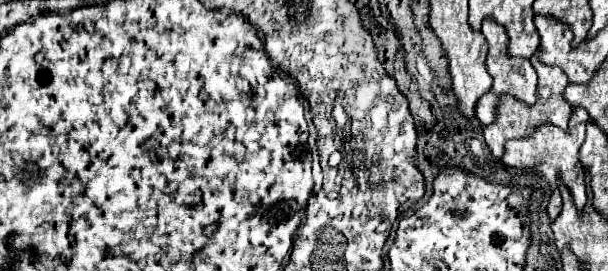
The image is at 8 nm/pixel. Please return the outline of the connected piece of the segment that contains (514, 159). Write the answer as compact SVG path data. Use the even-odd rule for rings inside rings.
M573 107L573 113L571 113L571 119L569 119L569 131L563 131L551 123L545 123L545 125L539 125L533 133L529 133L527 137L521 137L521 139L511 139L505 143L505 155L501 157L505 165L511 165L511 167L523 167L523 169L535 169L539 175L545 177L545 181L549 183L549 187L553 189L553 195L551 195L551 201L549 201L549 217L555 219L561 211L561 195L557 191L557 179L561 179L561 183L565 187L569 187L569 191L573 193L573 201L577 205L577 209L581 211L587 203L587 197L585 197L585 179L583 179L583 165L579 161L579 147L585 139L585 123L589 119L589 113L583 109L583 107Z

